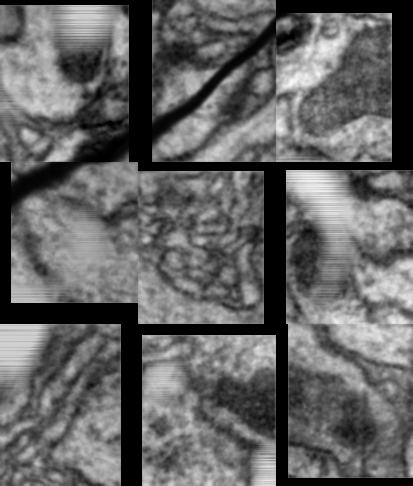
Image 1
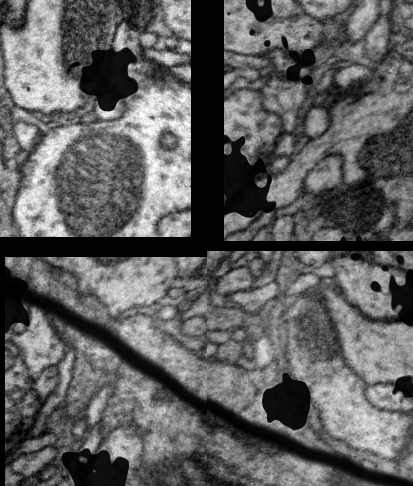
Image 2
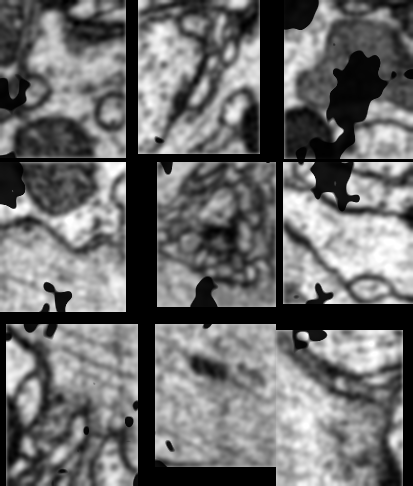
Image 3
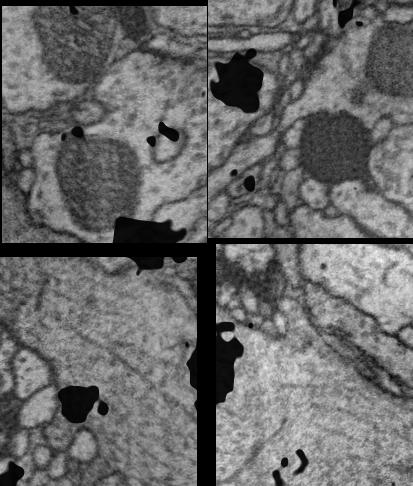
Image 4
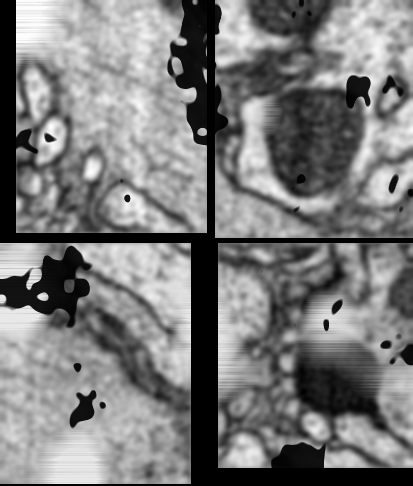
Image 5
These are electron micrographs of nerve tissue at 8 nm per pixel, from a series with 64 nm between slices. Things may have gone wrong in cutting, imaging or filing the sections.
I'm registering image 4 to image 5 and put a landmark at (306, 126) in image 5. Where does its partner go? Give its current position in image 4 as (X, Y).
(89, 167)

